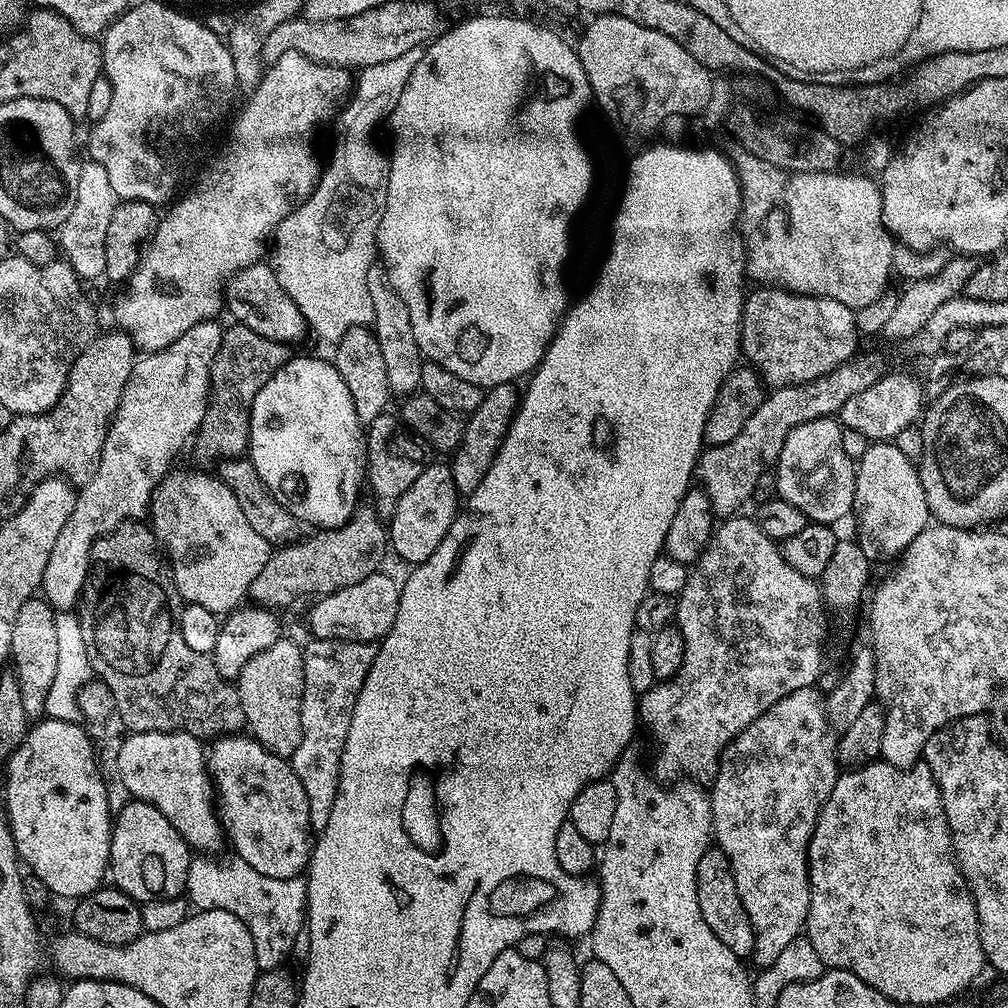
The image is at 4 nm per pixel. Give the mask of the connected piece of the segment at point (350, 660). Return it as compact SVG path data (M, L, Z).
M312 638L309 641L309 644L303 645L302 742L298 742L298 750L294 750L290 763L294 774L298 774L298 782L302 782L302 790L306 790L306 802L310 802L310 826L313 833L318 834L326 826L326 822L330 822L330 810L334 810L334 798L338 794L338 782L340 781L342 750L346 746L346 734L350 734L350 718L354 718L354 706L358 702L362 682L366 682L366 674L372 668L377 645L350 642L349 640Z

